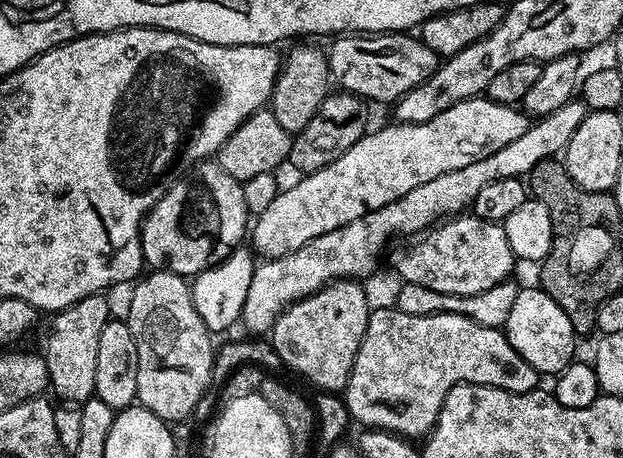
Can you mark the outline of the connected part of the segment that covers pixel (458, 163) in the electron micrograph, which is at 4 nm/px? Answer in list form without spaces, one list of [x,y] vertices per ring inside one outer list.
[[[477,96],[446,108],[446,112],[438,112],[434,120],[426,120],[422,124],[402,122],[391,125],[365,133],[363,138],[357,140],[346,152],[342,152],[338,160],[334,160],[326,168],[318,168],[318,172],[297,177],[297,182],[289,190],[288,187],[281,189],[280,194],[274,196],[270,208],[266,208],[266,212],[262,212],[251,223],[251,249],[257,255],[264,254],[260,256],[265,259],[286,256],[302,248],[302,244],[310,244],[310,240],[326,232],[334,232],[334,228],[342,228],[342,224],[350,224],[350,220],[358,220],[372,210],[381,210],[386,204],[406,196],[410,188],[418,188],[418,184],[426,184],[426,180],[442,176],[442,172],[466,168],[466,164],[474,164],[474,160],[482,160],[482,156],[498,152],[498,148],[506,148],[510,140],[518,140],[518,136],[528,130],[530,118],[523,109],[516,106],[498,104],[486,96]]]

